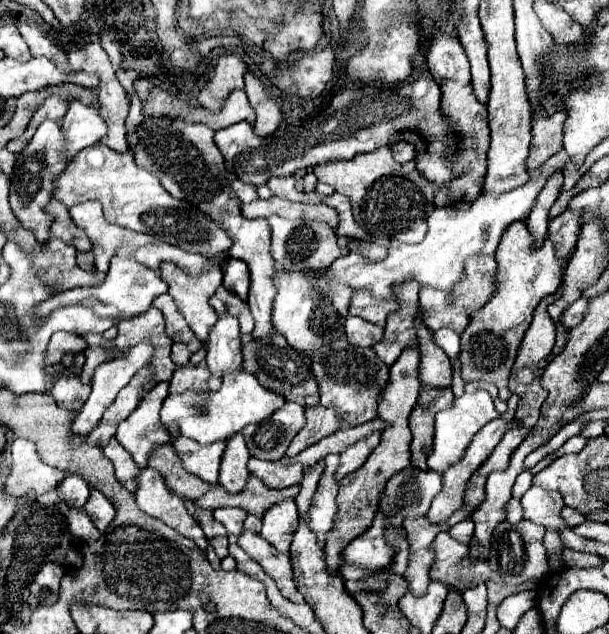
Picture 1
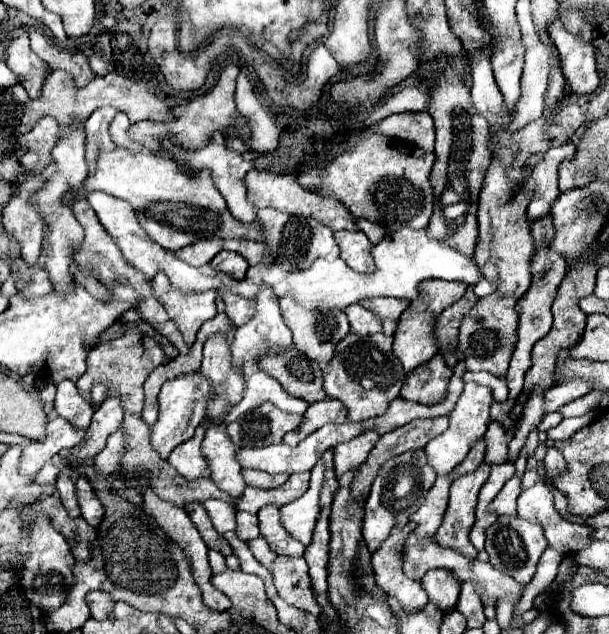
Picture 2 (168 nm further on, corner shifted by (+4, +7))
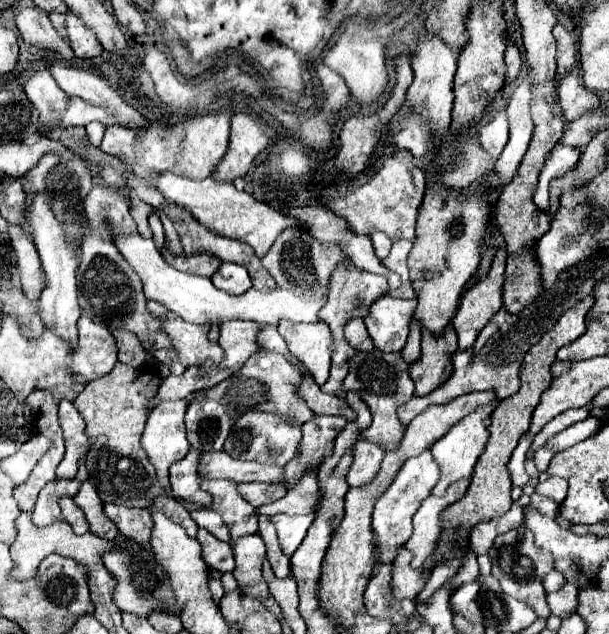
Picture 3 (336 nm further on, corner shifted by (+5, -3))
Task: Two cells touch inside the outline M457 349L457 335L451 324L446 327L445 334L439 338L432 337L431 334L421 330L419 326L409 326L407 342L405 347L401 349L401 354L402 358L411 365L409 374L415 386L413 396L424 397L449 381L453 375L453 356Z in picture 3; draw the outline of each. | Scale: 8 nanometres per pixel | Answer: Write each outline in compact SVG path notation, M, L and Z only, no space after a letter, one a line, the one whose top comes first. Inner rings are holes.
M451 324L439 338L426 332L422 334L421 354L409 371L415 386L413 396L424 397L449 381L453 375L453 356L457 349L457 335Z
M409 326L409 334L404 348L401 349L402 358L412 365L421 354L421 337L425 333L419 326Z

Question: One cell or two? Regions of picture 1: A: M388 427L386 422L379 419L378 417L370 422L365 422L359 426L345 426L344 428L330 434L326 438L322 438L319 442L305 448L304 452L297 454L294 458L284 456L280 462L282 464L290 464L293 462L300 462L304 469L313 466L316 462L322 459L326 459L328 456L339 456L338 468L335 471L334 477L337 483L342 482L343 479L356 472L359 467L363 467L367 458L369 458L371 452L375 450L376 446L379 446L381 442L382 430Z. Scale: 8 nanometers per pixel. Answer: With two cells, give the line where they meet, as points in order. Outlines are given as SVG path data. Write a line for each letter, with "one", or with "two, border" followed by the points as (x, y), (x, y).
A: two, border (381, 431), (375, 430), (357, 439), (339, 456)

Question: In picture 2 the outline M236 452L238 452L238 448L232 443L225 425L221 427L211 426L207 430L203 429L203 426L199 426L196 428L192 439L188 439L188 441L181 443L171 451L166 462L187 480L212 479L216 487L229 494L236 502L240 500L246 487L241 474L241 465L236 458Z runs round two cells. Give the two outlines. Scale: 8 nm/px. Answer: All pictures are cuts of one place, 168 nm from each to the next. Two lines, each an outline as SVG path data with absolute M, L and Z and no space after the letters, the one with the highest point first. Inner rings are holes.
M211 426L202 441L202 455L210 470L210 479L216 487L239 501L246 487L242 468L236 458L238 448L232 443L226 426Z
M203 426L196 428L192 439L181 443L171 451L166 462L187 480L197 481L199 478L210 478L210 470L202 455L202 441L206 430Z

